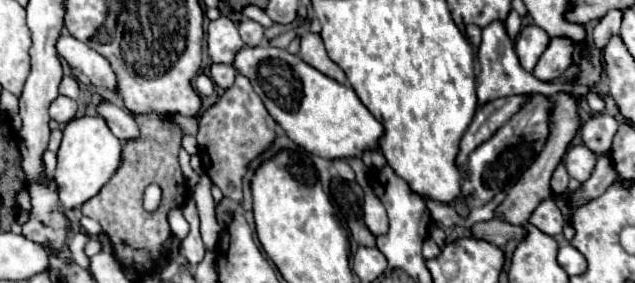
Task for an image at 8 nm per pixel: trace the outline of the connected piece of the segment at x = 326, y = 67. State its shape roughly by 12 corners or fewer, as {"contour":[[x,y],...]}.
{"contour":[[317,33],[301,37],[299,57],[345,85],[343,69],[329,59]]}

